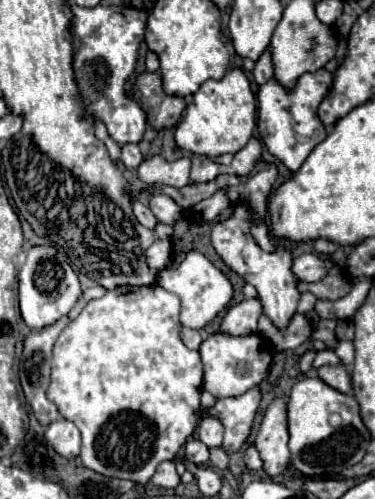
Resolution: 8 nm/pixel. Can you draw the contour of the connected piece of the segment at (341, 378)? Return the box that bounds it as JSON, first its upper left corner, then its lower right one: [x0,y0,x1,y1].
[318,363,350,393]

